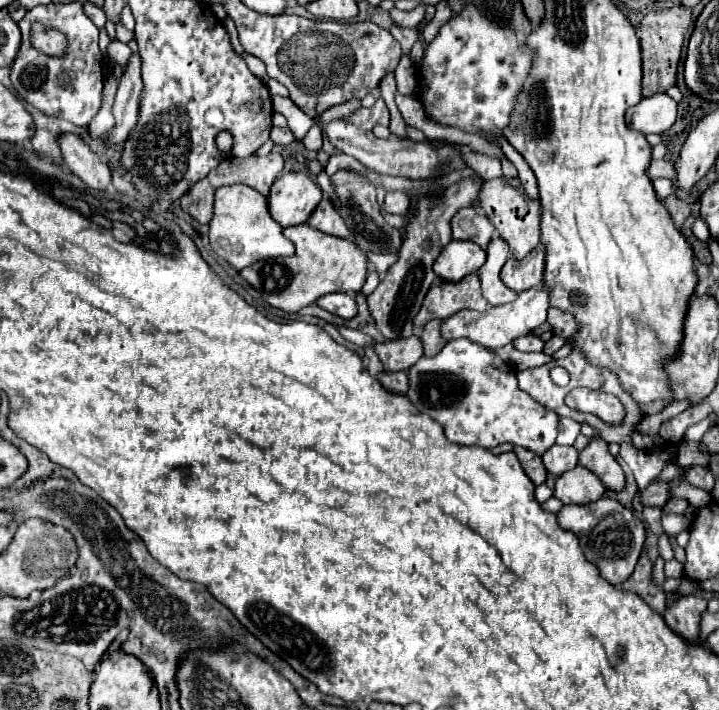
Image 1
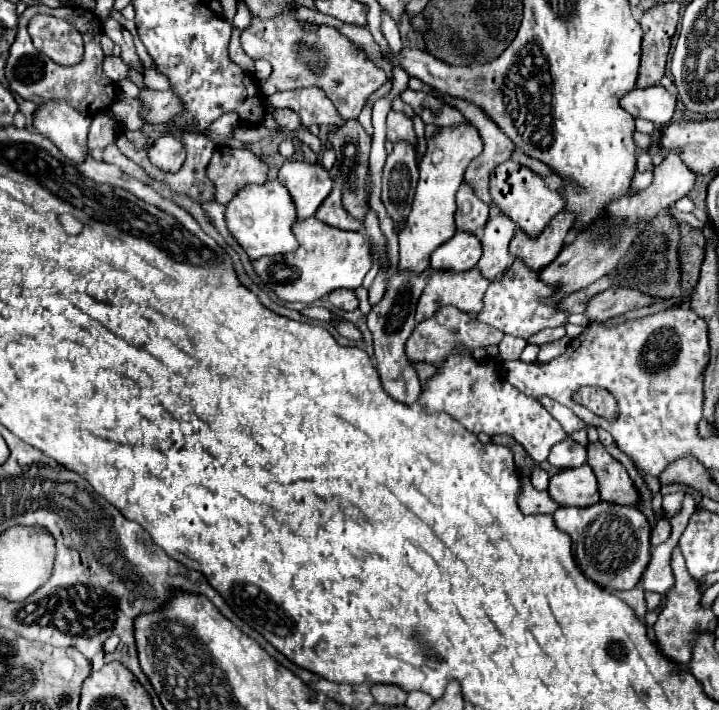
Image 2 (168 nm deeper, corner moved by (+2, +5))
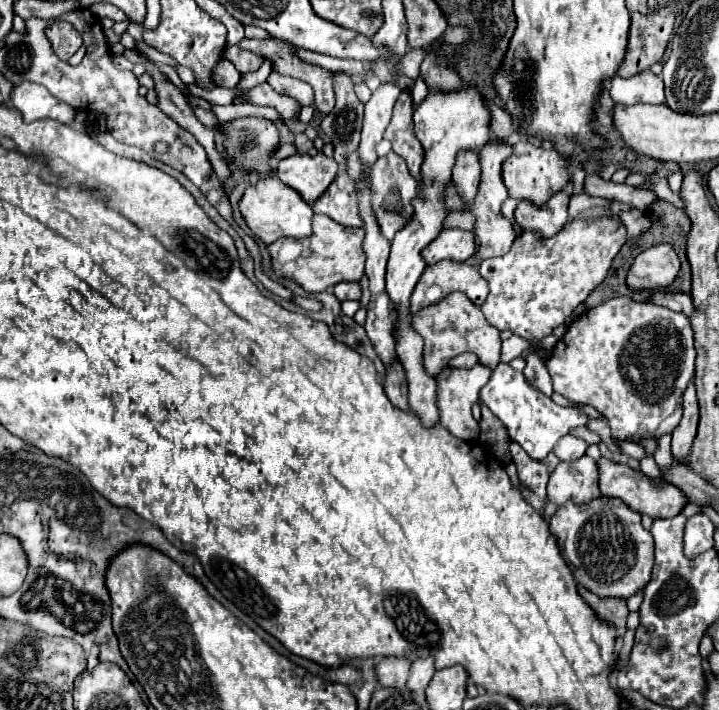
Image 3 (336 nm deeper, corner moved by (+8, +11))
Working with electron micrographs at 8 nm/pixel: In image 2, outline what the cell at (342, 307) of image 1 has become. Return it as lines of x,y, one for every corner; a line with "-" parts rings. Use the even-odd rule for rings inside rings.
337,289
335,294
329,294
329,302
339,308
339,310
355,310
359,306
359,300
357,300
357,294
355,290
350,289

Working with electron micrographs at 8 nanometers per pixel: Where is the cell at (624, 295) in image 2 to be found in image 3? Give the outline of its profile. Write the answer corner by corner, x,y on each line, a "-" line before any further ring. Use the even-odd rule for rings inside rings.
655,290
649,296
651,304
663,304
665,308
673,310
673,312
681,312
685,316
691,316
693,312
693,302
691,296
685,292
663,292
663,290

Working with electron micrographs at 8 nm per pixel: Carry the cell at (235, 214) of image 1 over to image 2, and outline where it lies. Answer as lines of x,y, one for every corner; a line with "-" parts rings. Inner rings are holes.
267,180
265,184
245,186
243,192
239,192
229,204
227,204
227,228
237,238
237,242
247,250
251,260
257,260
261,256
273,256
273,254
285,254
295,252
299,248
299,242
293,234
293,224
297,222
297,208
291,200
291,194
287,188
283,188
281,182

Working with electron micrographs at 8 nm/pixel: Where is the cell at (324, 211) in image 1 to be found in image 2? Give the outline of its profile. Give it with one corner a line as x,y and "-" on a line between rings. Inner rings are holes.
335,186
335,190
325,198
323,206
319,206
319,210
315,212
315,218
341,230
361,230
361,222
349,216
349,212
343,208
339,186

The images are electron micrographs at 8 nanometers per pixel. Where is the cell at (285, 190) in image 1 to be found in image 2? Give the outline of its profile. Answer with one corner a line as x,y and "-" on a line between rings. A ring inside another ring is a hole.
285,162
279,170
279,182
287,186
299,220
313,216
333,188
333,180
321,164
305,162

